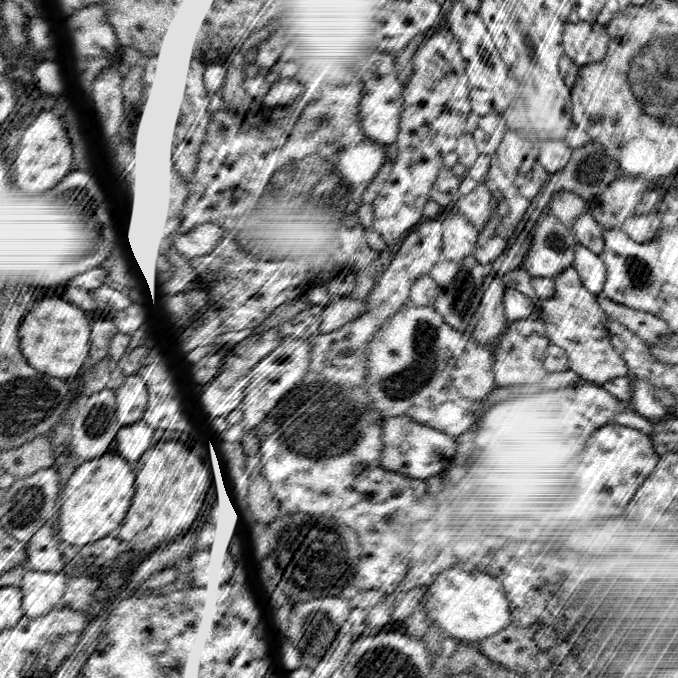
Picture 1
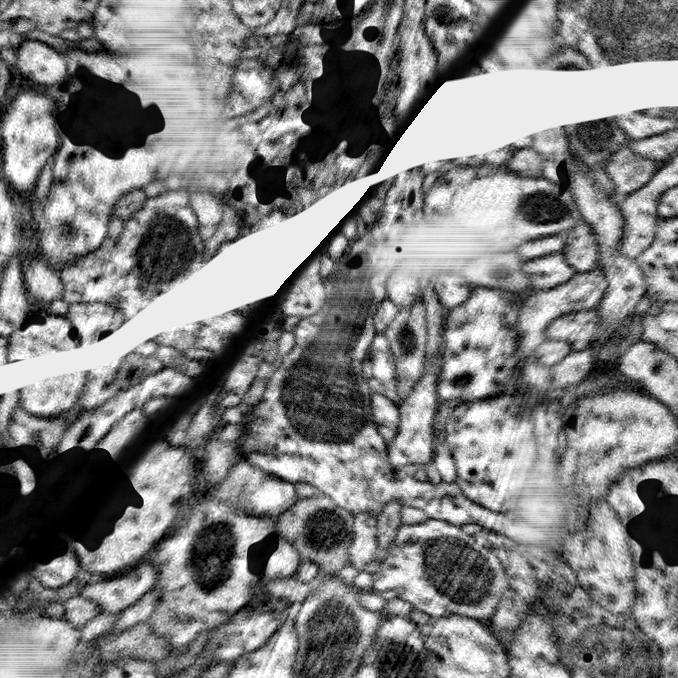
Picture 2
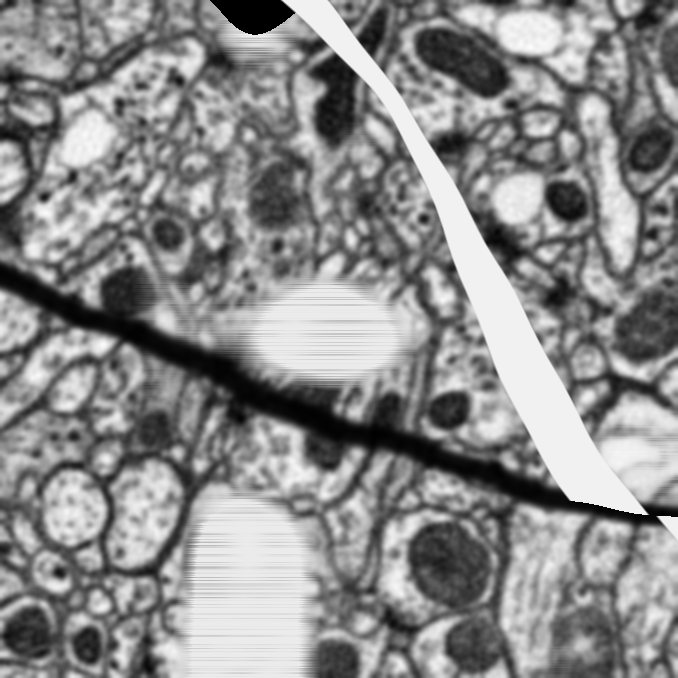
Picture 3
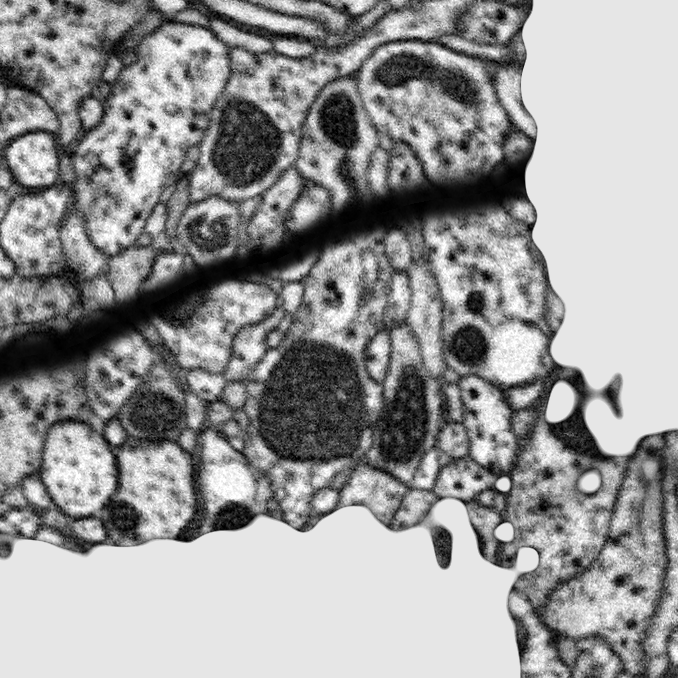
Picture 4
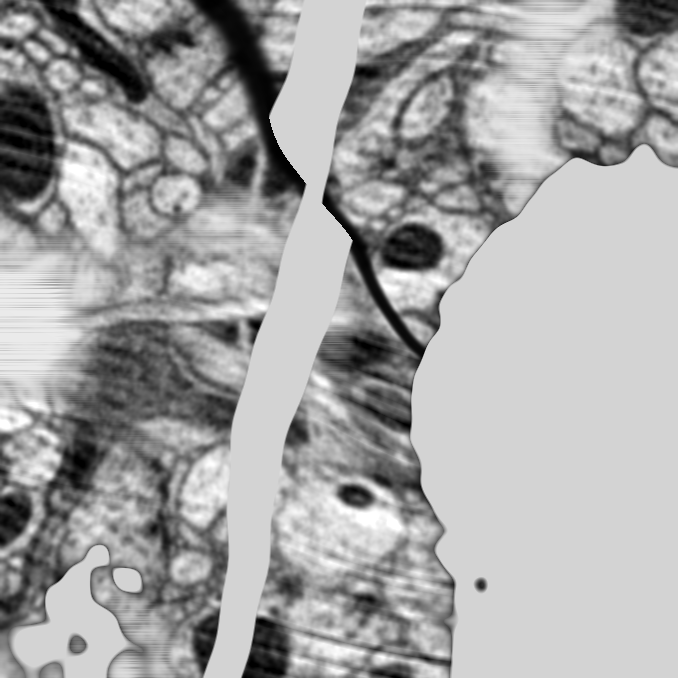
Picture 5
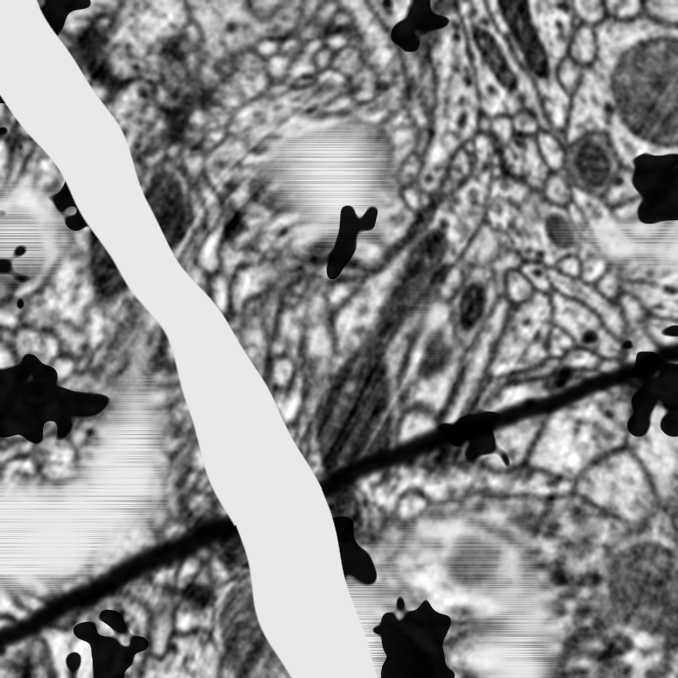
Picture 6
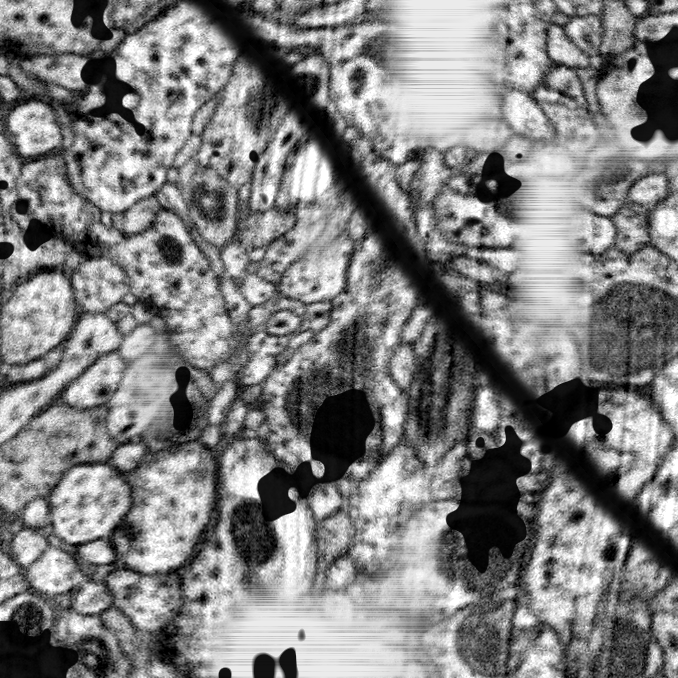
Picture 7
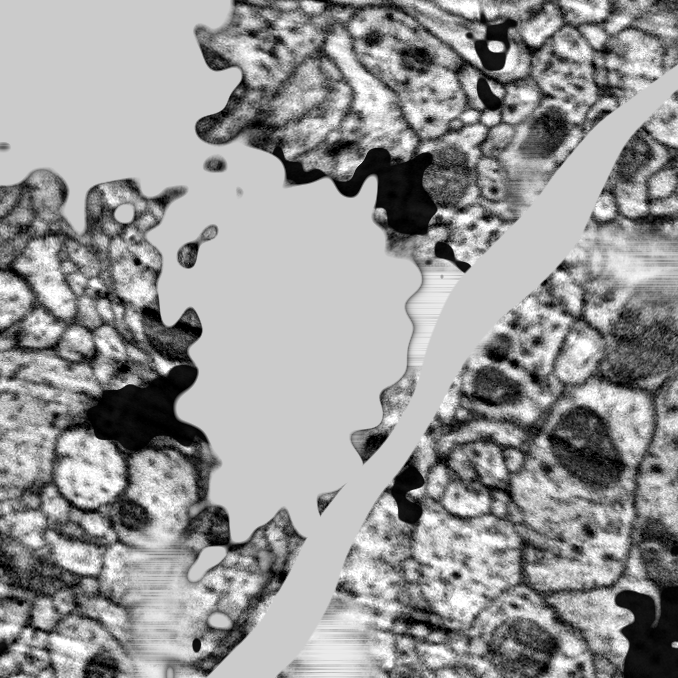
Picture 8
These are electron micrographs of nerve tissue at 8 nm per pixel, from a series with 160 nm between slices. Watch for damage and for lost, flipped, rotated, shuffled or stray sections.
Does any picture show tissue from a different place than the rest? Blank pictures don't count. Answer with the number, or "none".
5

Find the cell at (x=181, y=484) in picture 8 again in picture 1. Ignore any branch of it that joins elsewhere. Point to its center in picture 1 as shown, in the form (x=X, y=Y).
(x=171, y=488)

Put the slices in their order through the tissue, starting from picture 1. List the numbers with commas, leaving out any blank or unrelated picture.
1, 6, 2, 3, 7, 4, 8

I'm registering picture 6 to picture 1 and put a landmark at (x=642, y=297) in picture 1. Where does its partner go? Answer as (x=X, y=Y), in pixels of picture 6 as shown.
(x=636, y=288)

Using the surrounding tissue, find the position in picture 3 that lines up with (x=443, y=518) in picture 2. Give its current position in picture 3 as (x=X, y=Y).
(x=439, y=510)

